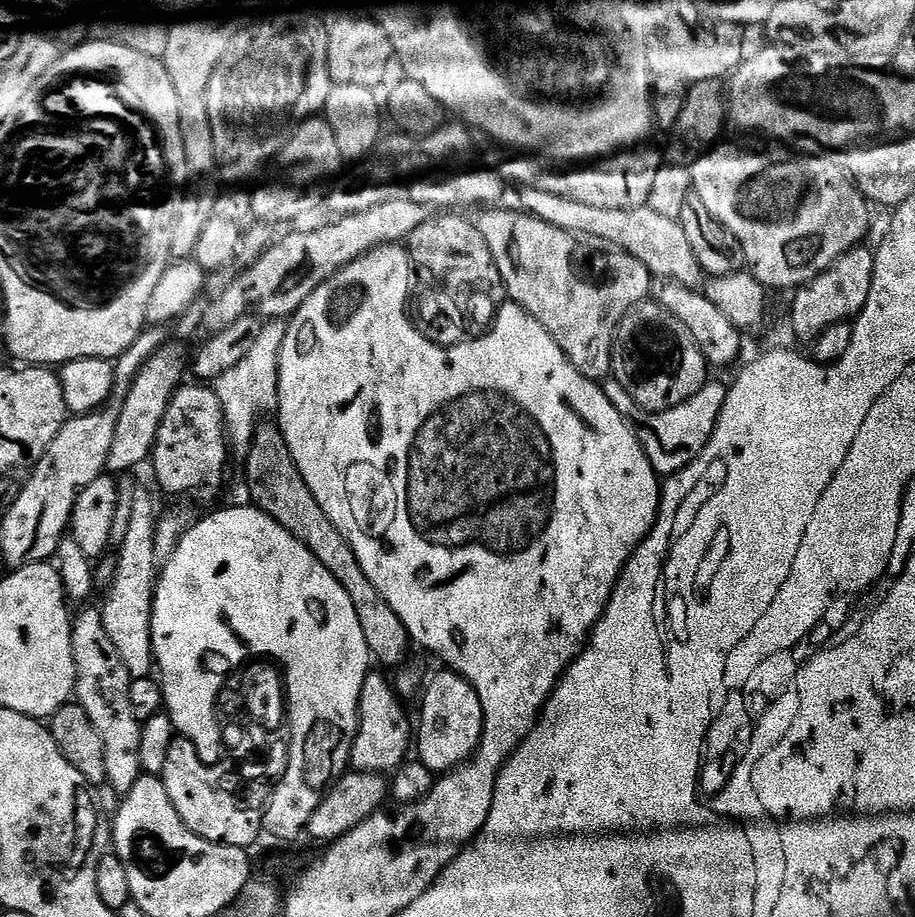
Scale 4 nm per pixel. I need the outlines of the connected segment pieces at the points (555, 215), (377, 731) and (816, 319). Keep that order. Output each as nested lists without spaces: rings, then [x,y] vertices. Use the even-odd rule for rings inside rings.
[[[520,188],[518,194],[519,207],[528,215],[542,222],[550,222],[550,226],[558,226],[558,230],[598,240],[638,258],[638,262],[642,262],[642,266],[646,266],[657,281],[694,289],[699,289],[705,283],[706,274],[679,220],[662,218],[662,214],[654,214],[654,210],[647,206],[634,210],[598,210],[596,206],[582,206],[580,202],[570,202],[566,198],[558,198],[556,194],[546,194],[533,188]]]
[[[369,671],[364,679],[360,695],[360,728],[356,731],[350,764],[357,772],[392,774],[409,759],[408,747],[411,749],[414,744],[414,720],[408,717],[405,701],[396,691],[393,681],[387,680],[383,676],[385,673],[380,672]]]
[[[868,246],[852,248],[820,276],[802,288],[795,289],[792,300],[792,332],[807,346],[812,346],[826,330],[839,323],[855,321],[864,311],[874,282],[876,253]]]

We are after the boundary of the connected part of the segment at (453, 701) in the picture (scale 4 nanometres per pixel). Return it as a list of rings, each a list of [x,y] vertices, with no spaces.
[[[446,668],[425,687],[422,718],[416,730],[419,761],[435,774],[446,774],[464,763],[476,752],[484,729],[484,711],[477,690],[466,677]]]

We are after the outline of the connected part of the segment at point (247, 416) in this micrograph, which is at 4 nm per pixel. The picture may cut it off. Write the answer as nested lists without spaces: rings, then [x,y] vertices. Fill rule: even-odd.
[[[280,322],[265,323],[258,342],[254,342],[250,354],[234,370],[222,374],[214,381],[218,402],[222,402],[226,435],[231,447],[241,454],[247,453],[256,437],[256,430],[262,421],[277,411],[280,406],[280,351],[288,334],[287,327]],[[264,416],[264,417],[263,417]]]

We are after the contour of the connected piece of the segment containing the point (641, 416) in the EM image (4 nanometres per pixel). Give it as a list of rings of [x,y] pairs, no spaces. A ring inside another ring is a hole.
[[[616,379],[603,381],[602,387],[606,398],[610,398],[618,414],[622,414],[636,431],[644,453],[650,458],[656,475],[661,478],[675,476],[683,468],[690,466],[690,462],[699,458],[714,434],[728,397],[728,388],[725,385],[709,382],[702,390],[698,390],[698,394],[694,394],[694,398],[682,402],[682,406],[674,406],[665,412],[647,412],[645,408],[638,406],[638,402],[634,402],[634,398],[630,398],[630,394],[626,394],[626,390]]]

